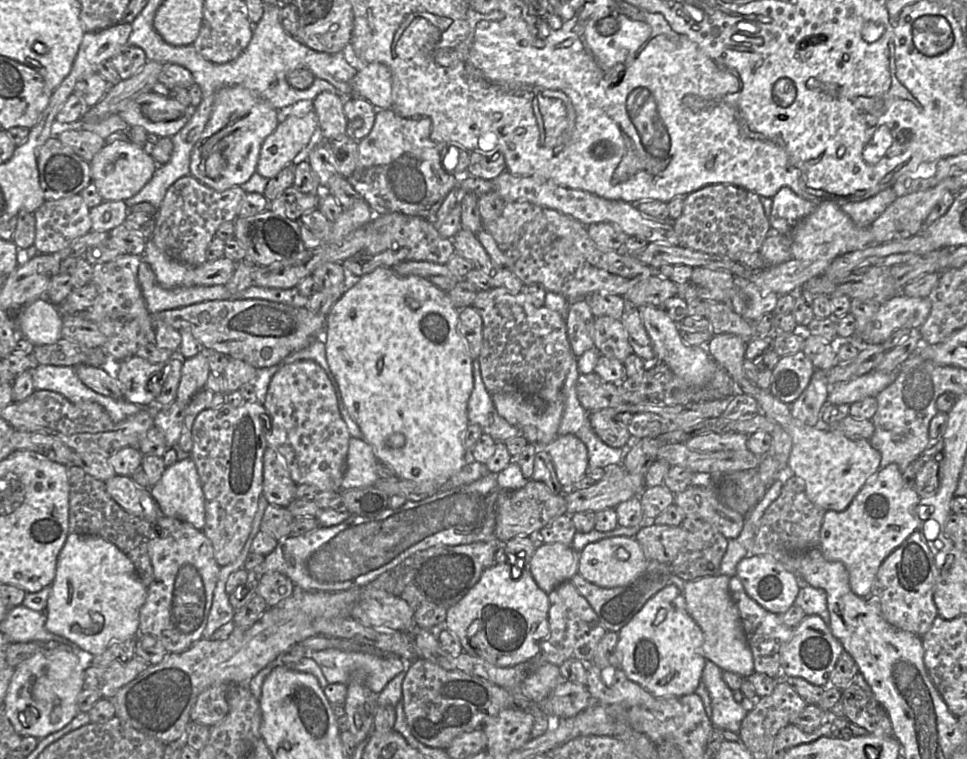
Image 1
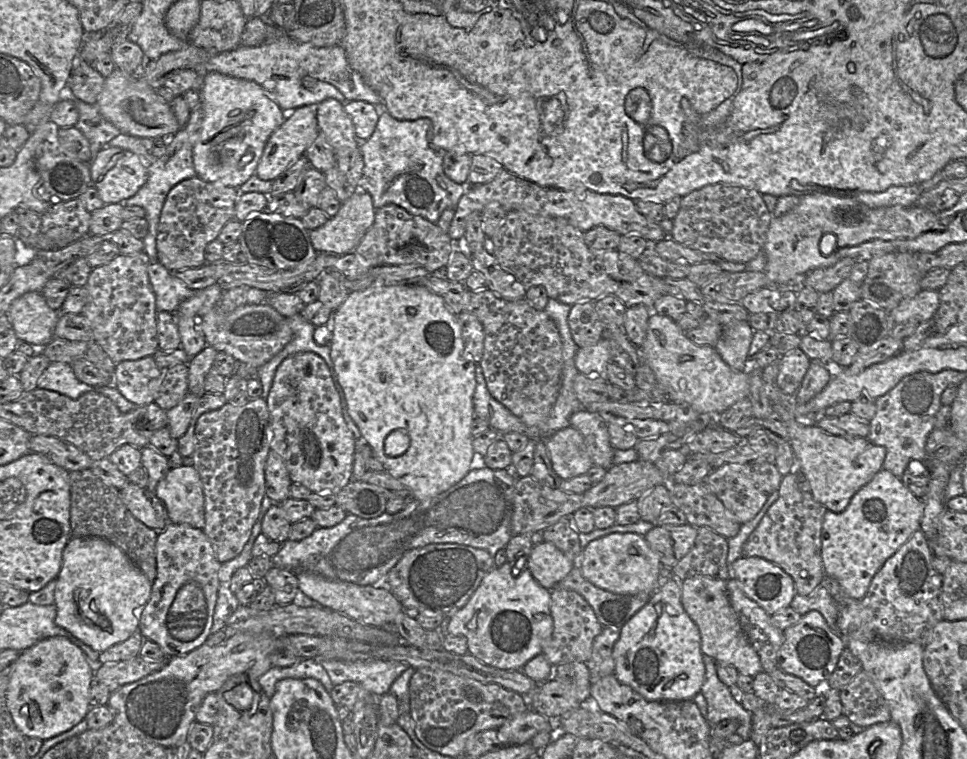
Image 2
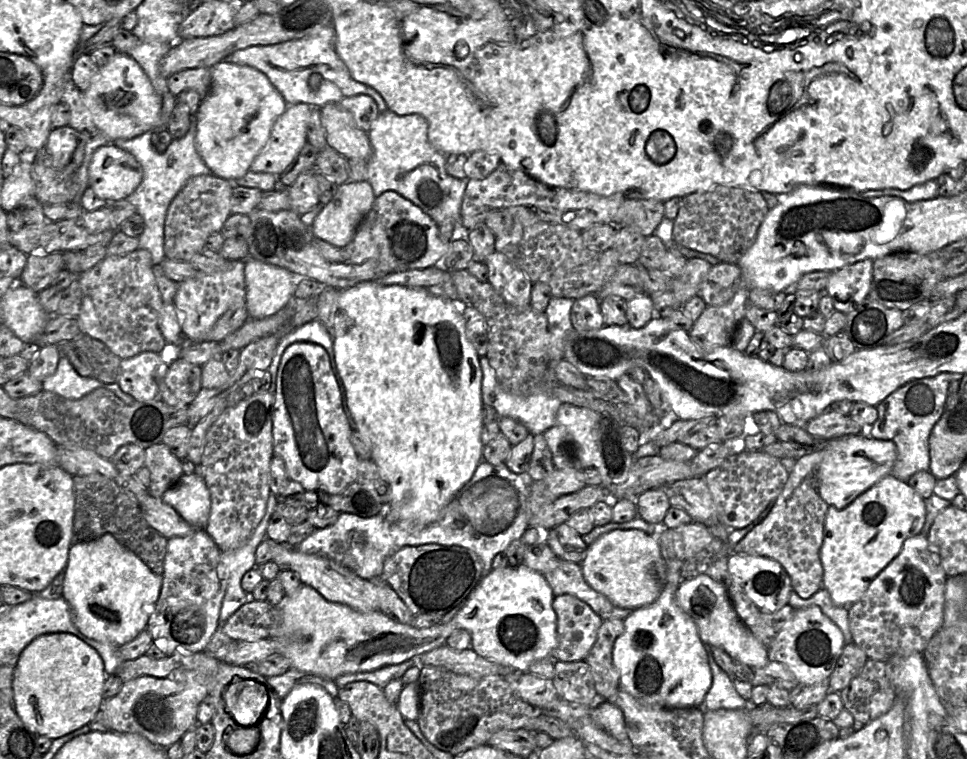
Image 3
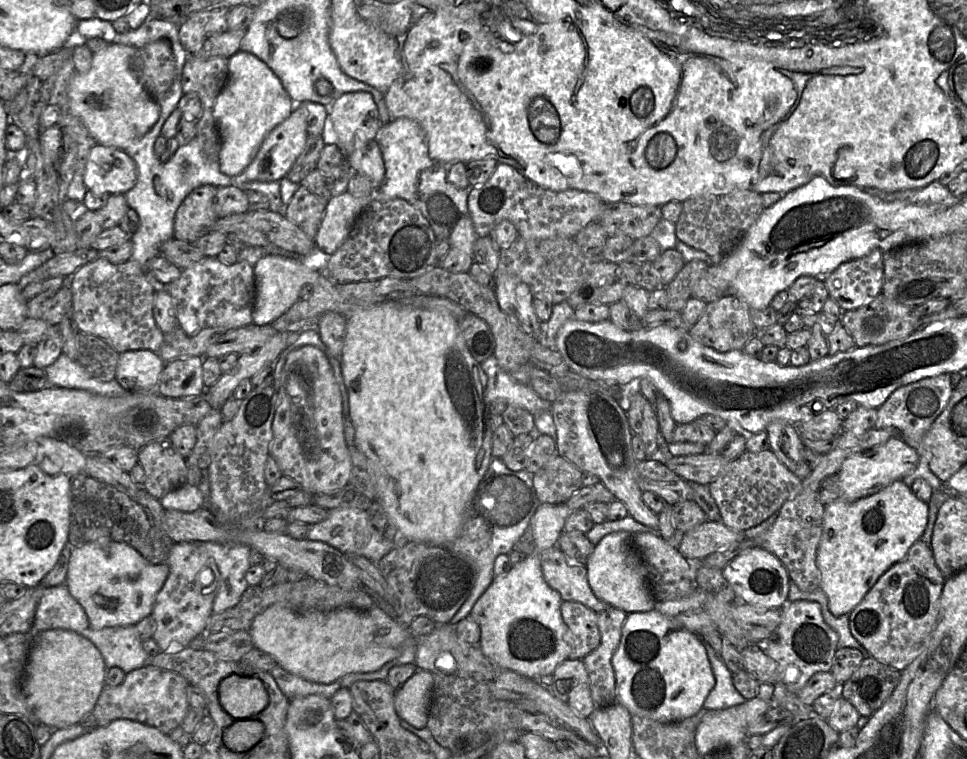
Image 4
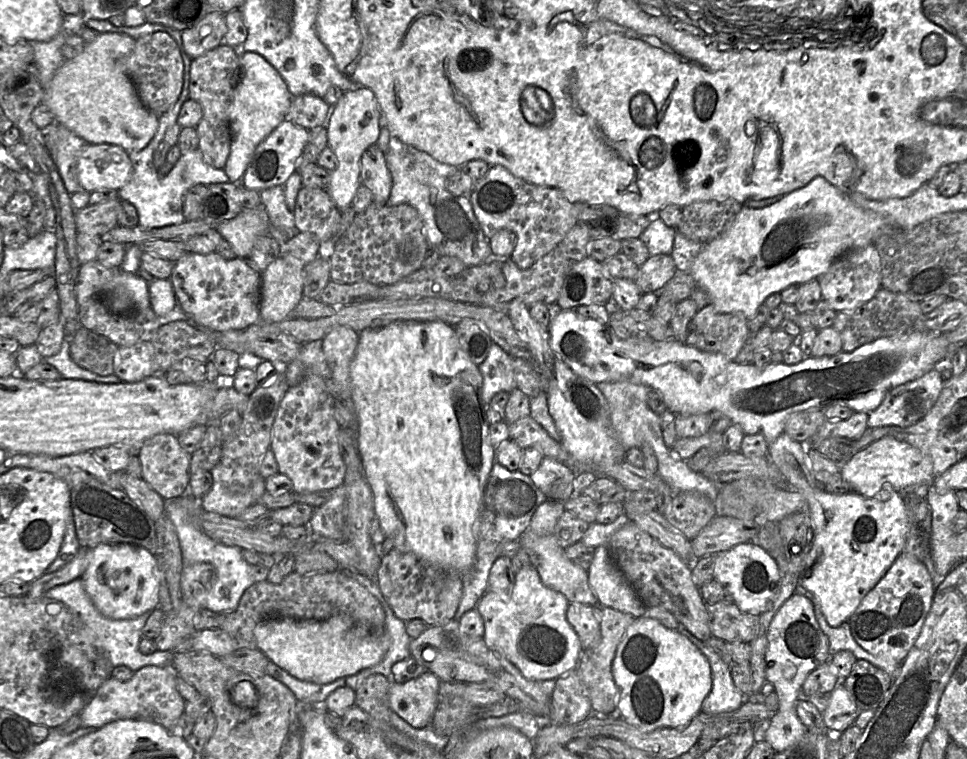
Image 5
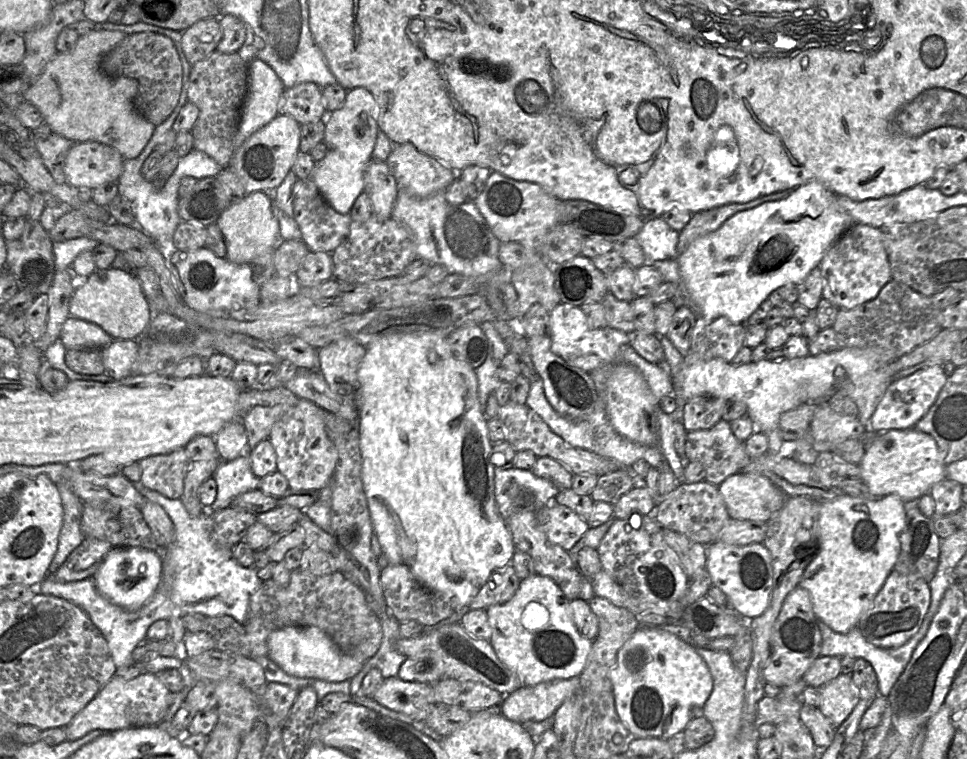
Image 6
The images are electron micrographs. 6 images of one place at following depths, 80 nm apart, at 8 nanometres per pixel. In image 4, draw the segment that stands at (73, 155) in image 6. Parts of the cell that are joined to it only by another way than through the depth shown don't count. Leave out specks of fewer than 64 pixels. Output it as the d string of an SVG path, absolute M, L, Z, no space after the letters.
M96 143L88 155L83 181L95 194L125 194L136 184L136 164L124 150Z

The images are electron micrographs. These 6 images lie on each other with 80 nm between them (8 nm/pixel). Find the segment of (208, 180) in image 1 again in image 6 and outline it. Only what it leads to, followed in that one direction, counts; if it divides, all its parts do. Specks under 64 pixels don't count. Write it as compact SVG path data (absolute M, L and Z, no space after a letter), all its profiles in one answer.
M259 59L248 64L248 90L241 109L235 150L280 114L285 87L274 70Z

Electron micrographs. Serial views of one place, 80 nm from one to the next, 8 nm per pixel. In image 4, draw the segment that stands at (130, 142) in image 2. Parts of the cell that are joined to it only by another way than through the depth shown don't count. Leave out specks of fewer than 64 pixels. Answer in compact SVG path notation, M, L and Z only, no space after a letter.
M174 70L174 80L169 91L163 96L162 99L159 99L157 102L160 105L160 114L157 122L151 128L151 130L143 136L142 139L136 143L128 146L124 149L135 162L137 168L137 181L135 186L127 191L124 196L128 202L130 208L133 208L139 216L140 226L138 231L131 237L133 243L133 252L131 255L132 260L138 262L144 270L149 269L149 262L152 258L160 254L159 249L160 245L167 241L169 238L173 237L173 227L174 227L174 218L175 213L184 200L184 198L195 188L205 185L212 184L216 187L228 186L233 184L233 177L229 177L226 174L223 174L219 168L218 161L209 161L206 157L201 142L197 137L193 138L186 145L181 145L175 151L173 156L167 162L161 162L160 159L154 153L154 143L155 140L161 133L161 128L169 115L173 112L178 106L178 102L183 95L182 85L180 79L175 79L175 70Z

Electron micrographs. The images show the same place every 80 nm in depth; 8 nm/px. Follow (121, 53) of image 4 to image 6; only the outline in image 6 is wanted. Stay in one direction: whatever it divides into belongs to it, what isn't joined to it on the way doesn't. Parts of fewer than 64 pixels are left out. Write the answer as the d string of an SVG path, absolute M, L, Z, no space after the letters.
M97 28L80 35L75 47L57 55L46 65L42 74L25 92L25 101L35 106L53 133L73 142L95 141L109 145L120 152L124 159L136 158L150 140L155 125L146 120L135 108L134 97L138 83L125 76L107 76L99 68L101 57L121 42L127 33Z

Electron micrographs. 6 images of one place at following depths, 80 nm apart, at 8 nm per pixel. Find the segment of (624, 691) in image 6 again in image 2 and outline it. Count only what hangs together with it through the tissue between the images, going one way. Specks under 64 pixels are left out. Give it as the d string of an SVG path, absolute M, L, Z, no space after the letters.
M662 571L660 587L652 594L649 601L621 627L619 639L614 644L613 658L616 678L647 700L688 700L694 699L695 695L701 692L705 680L705 664L701 651L700 631L682 606L678 579L673 576L666 578Z

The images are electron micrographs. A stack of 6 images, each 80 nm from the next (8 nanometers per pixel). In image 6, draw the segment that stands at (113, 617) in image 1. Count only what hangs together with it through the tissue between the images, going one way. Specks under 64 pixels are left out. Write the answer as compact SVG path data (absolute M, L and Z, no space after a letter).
M114 546L91 576L98 591L112 603L134 611L147 602L161 577L161 559L155 550L140 546Z

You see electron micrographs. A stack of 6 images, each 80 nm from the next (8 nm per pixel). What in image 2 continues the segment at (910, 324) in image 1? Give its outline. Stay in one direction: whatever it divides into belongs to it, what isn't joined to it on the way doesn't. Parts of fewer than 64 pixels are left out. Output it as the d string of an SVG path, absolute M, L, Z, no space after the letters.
M921 290L914 297L903 300L889 315L894 326L907 321L925 322L934 317L939 302L937 290Z

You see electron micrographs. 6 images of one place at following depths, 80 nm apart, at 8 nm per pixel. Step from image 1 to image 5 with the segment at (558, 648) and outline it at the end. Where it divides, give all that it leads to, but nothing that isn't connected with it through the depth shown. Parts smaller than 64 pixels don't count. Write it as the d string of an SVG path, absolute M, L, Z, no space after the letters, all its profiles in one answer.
M571 602L567 608L566 618L578 635L583 650L593 648L600 642L599 619L592 606Z

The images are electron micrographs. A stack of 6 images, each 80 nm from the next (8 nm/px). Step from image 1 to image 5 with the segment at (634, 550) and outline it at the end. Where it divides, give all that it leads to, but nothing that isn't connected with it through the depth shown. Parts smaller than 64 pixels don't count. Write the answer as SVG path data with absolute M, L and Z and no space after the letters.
M607 545L595 548L593 562L588 570L589 584L602 606L632 615L645 615L647 606L619 569Z

